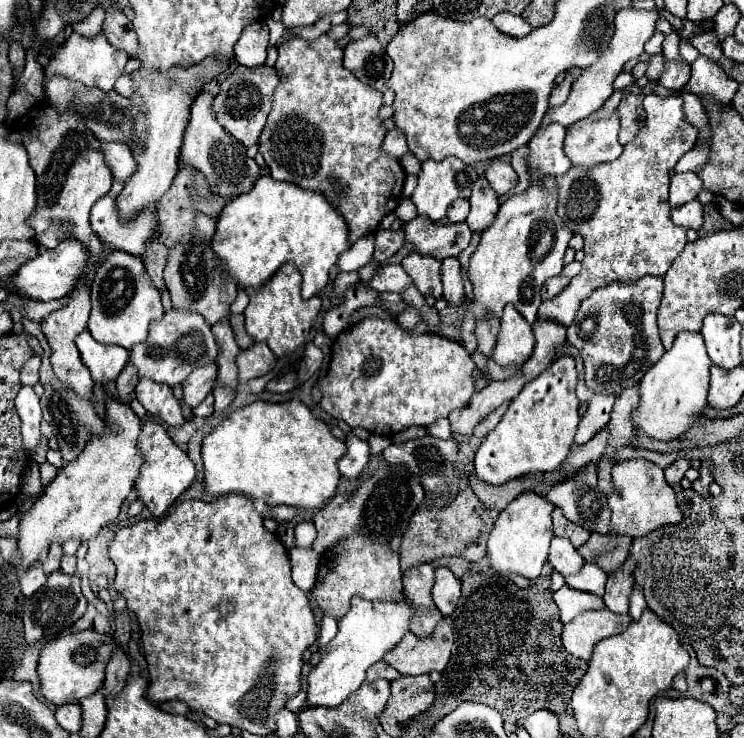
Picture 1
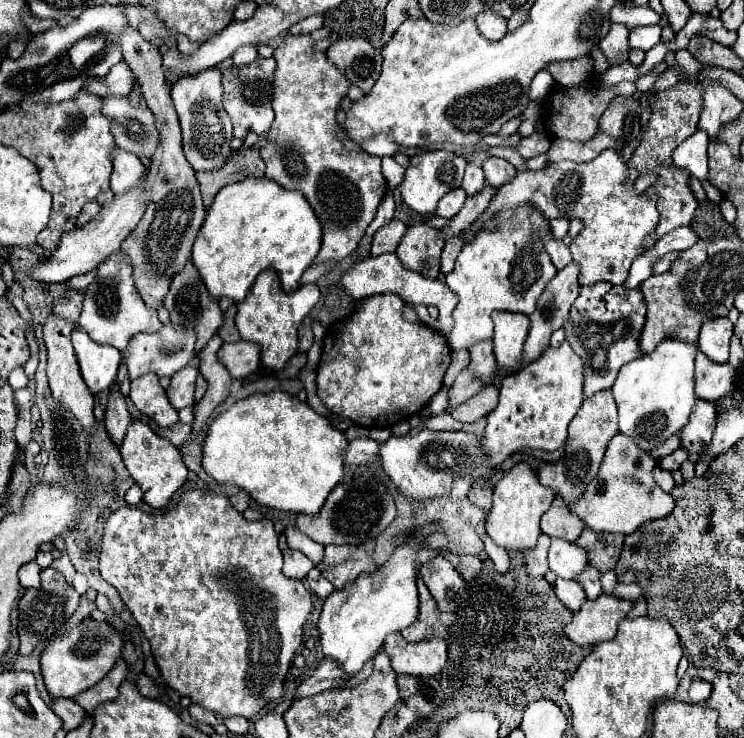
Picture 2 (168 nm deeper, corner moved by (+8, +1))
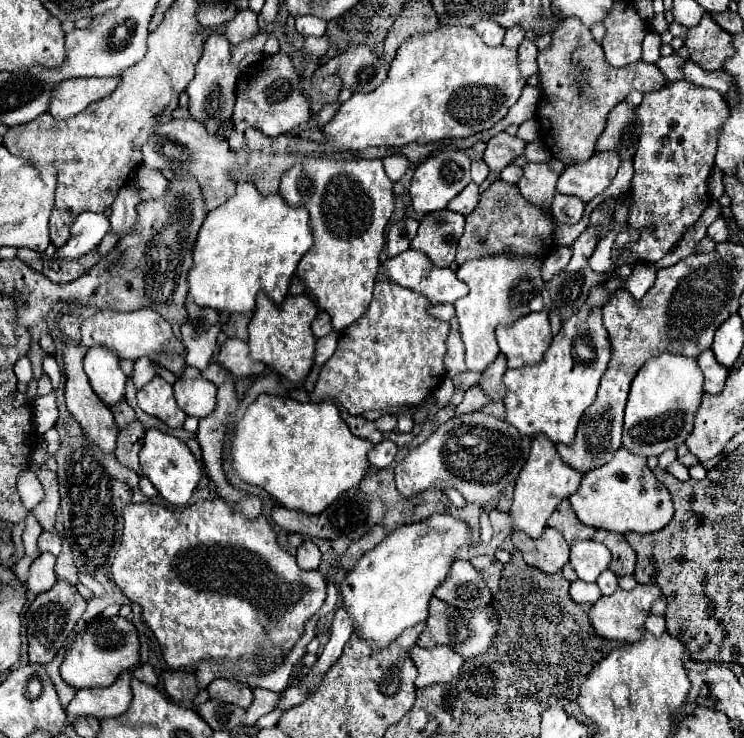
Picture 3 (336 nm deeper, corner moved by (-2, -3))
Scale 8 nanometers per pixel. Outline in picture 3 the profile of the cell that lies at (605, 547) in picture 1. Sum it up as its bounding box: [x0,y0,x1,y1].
[594,530,636,576]

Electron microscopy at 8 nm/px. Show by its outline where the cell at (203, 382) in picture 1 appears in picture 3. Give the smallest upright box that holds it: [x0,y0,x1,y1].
[174,376,216,416]

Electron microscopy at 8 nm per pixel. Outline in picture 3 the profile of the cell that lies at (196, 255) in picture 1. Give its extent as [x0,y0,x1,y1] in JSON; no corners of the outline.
[182,300,220,370]

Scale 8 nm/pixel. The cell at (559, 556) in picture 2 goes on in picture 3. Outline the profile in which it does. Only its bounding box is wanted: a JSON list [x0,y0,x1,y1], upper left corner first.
[570,540,610,582]

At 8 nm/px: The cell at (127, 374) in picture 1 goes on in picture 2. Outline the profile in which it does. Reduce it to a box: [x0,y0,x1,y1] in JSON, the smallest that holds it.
[104,384,132,446]

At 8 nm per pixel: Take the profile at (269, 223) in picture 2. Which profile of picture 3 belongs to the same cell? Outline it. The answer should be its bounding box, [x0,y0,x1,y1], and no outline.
[188,182,314,312]

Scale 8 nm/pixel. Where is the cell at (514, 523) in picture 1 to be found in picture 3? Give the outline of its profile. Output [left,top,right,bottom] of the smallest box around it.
[510,434,584,538]

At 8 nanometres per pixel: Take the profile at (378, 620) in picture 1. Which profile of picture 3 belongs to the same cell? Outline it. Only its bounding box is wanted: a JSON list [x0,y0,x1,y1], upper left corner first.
[340,514,470,650]

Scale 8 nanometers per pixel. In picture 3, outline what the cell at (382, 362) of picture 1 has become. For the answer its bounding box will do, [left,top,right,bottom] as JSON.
[310,272,450,416]

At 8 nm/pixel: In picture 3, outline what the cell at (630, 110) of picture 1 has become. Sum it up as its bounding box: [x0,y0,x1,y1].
[596,102,640,160]

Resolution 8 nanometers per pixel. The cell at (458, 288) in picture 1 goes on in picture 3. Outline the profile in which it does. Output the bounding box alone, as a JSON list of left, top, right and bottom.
[456,180,556,264]

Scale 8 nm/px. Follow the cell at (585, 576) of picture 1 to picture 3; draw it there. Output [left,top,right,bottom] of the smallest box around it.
[596,570,618,596]

